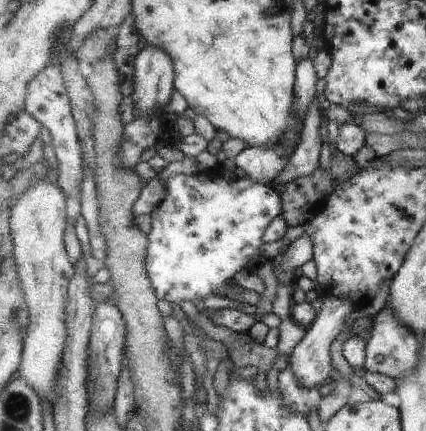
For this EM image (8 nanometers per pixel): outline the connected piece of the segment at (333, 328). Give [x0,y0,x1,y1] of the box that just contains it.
[290,296,358,388]

